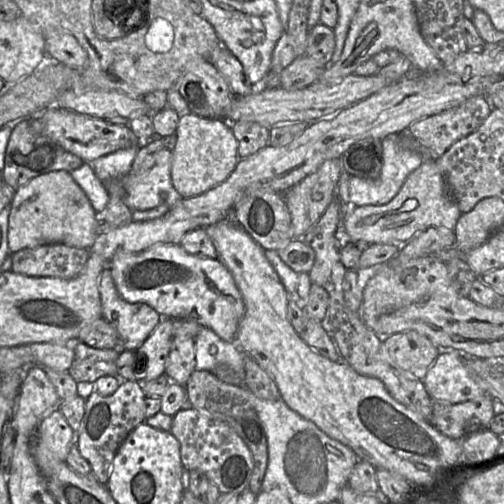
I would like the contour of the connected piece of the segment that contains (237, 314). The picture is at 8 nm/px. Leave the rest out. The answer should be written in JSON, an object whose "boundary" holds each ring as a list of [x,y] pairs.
{"boundary":[[[157,243],[140,253],[118,250],[109,268],[118,293],[125,301],[147,304],[162,318],[194,320],[213,330],[224,341],[235,342],[238,325],[245,311],[244,301],[230,271],[218,258],[200,258],[187,253],[179,244]]]}

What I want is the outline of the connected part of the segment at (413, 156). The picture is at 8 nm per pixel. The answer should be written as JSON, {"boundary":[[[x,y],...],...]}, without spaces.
{"boundary":[[[396,135],[381,141],[383,164],[380,176],[374,180],[350,176],[349,204],[351,206],[384,205],[401,189],[408,175],[424,162],[421,152],[405,149],[397,143]]]}

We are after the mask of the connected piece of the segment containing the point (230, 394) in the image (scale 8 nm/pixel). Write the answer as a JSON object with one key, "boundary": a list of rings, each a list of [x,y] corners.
{"boundary":[[[195,370],[184,385],[186,398],[193,407],[210,414],[232,428],[249,448],[253,458],[253,472],[248,489],[258,495],[268,466],[267,437],[258,415],[250,403],[248,389],[242,385],[231,385],[218,379],[213,372]]]}

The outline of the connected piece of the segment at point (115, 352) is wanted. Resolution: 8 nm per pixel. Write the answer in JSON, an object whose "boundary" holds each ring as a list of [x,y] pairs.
{"boundary":[[[76,341],[73,349],[73,362],[67,372],[76,382],[94,383],[102,376],[116,376],[120,349],[97,349],[81,341]]]}

